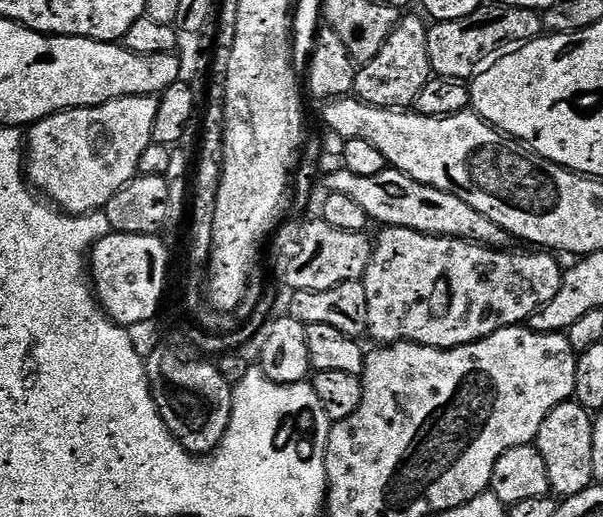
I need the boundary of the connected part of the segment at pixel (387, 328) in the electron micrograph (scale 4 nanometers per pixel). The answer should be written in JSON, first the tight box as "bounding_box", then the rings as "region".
{"bounding_box":[362,227,564,349],"region":[[[389,227],[381,230],[382,234],[376,237],[374,254],[368,263],[368,271],[362,276],[362,286],[368,295],[368,333],[374,336],[375,342],[382,345],[394,345],[398,341],[411,341],[437,349],[455,349],[461,345],[471,345],[473,341],[484,339],[501,329],[507,329],[513,325],[522,325],[529,322],[531,315],[544,303],[556,299],[560,292],[560,283],[564,265],[557,261],[559,258],[550,251],[530,251],[534,253],[510,253],[509,248],[491,249],[489,245],[477,245],[474,241],[461,241],[455,237],[429,237],[427,233],[417,233],[411,229],[391,229]]]}

